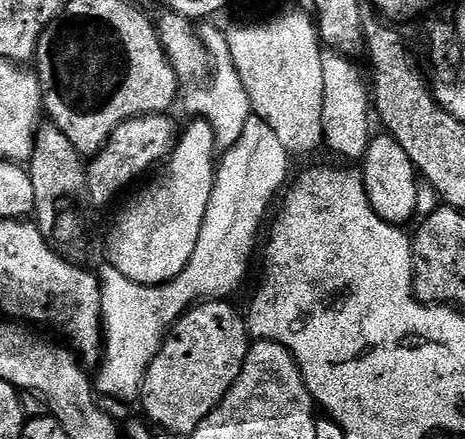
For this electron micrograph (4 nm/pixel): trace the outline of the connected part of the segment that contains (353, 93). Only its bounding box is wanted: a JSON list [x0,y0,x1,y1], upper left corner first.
[321,52,371,160]

